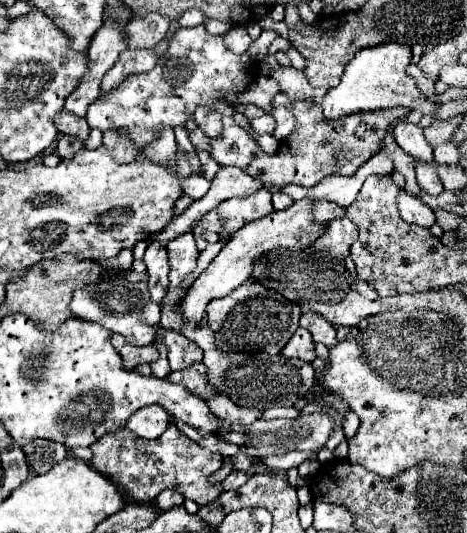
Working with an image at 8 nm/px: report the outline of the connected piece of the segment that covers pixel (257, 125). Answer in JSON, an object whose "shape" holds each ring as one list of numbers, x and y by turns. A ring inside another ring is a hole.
{"shape":[[264,114,264,116,260,116,260,118,250,118,248,122,250,122,250,126,252,126,254,132,268,132,268,134,272,134,274,120,272,120,270,114]]}

